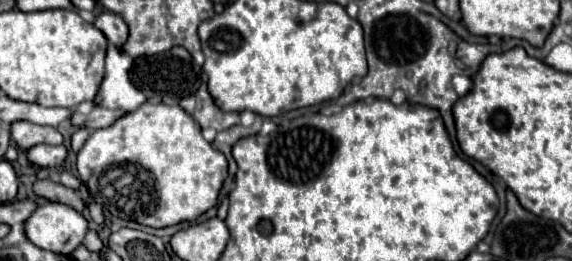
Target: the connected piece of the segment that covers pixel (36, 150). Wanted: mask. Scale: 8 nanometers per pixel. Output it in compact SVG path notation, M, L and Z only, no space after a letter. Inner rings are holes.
M37 145L33 149L29 149L27 153L29 161L39 165L39 167L55 167L55 165L61 165L67 157L67 149L65 145Z

